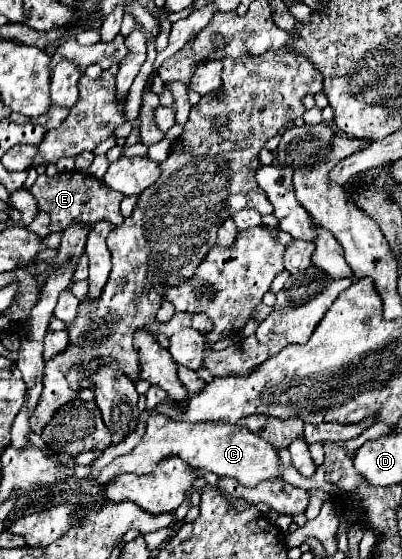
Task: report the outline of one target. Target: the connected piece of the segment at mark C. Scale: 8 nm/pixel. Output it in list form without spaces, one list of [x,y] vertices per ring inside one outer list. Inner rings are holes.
[[[153,414],[147,420],[147,432],[141,438],[141,442],[133,448],[131,454],[123,458],[115,458],[109,466],[105,466],[99,474],[99,484],[109,482],[111,478],[133,472],[133,474],[147,474],[155,468],[155,462],[165,456],[179,456],[183,458],[191,468],[201,468],[207,472],[213,472],[217,476],[233,478],[239,482],[243,488],[255,488],[265,480],[275,480],[281,478],[281,468],[283,462],[277,454],[277,450],[265,442],[263,438],[251,434],[249,430],[237,426],[237,424],[227,424],[227,422],[187,422],[187,424],[177,424],[175,420],[163,416],[163,414]]]

